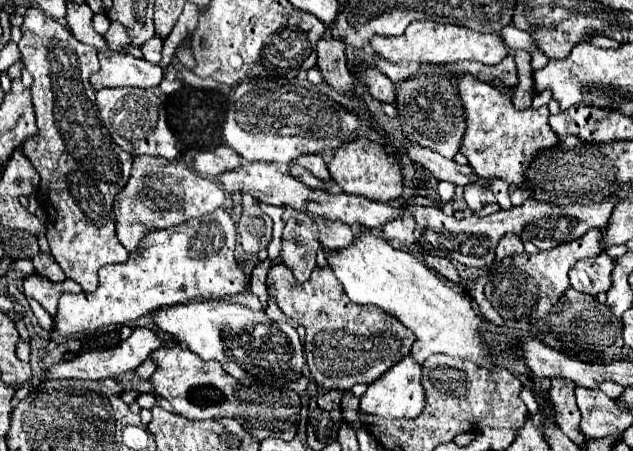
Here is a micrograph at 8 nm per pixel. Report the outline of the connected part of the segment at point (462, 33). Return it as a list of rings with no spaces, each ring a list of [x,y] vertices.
[[[414,21],[406,27],[406,31],[394,39],[374,37],[370,45],[376,53],[392,63],[420,63],[420,65],[446,65],[456,61],[480,61],[484,65],[496,65],[512,51],[504,45],[500,33],[480,33],[468,27],[458,25],[442,25],[434,21]]]

